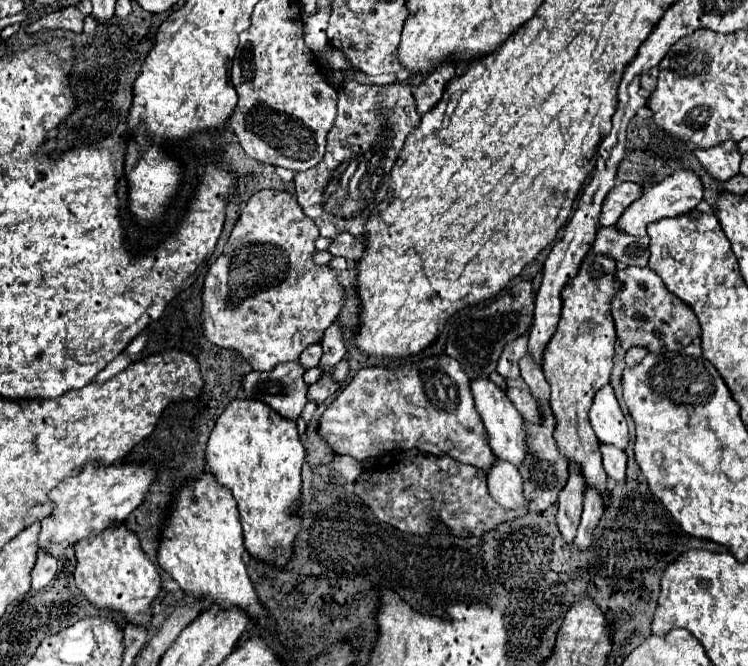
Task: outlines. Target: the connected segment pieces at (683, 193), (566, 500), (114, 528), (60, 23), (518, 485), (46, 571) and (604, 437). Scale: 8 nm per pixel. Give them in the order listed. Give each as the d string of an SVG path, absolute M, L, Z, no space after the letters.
M676 171L668 179L664 179L660 183L654 183L654 187L644 189L642 197L636 199L636 203L632 203L622 213L622 217L618 219L616 227L618 227L618 231L630 233L634 237L644 237L646 235L646 227L650 223L666 219L666 217L676 217L680 213L694 211L696 205L702 201L702 197L704 197L704 185L702 185L702 181L700 181L700 177L696 173L694 171Z
M570 463L568 471L570 471L568 483L560 491L560 495L558 495L556 523L558 523L560 533L564 535L564 539L568 543L572 543L574 537L576 537L580 515L582 515L582 499L584 499L584 485L586 485L586 481L584 481L580 465Z
M112 523L100 535L88 535L88 539L76 543L74 549L76 587L88 597L88 601L100 609L124 613L132 623L150 625L152 617L148 615L148 609L162 587L162 579L154 563L142 551L138 537L124 523Z
M62 7L40 17L38 21L32 21L24 29L26 33L46 31L46 29L66 29L66 31L82 33L82 25L84 25L84 15L80 13L78 7Z
M496 459L488 469L486 479L488 479L488 493L498 505L506 509L518 509L528 505L528 501L522 495L524 481L518 469L512 467L512 463L504 463L502 459Z
M48 549L38 551L38 561L32 569L32 589L44 589L56 575L56 557Z
M610 385L600 387L600 391L596 391L592 409L590 409L590 425L602 443L610 443L620 449L626 447L626 443L628 443L626 417L622 413Z

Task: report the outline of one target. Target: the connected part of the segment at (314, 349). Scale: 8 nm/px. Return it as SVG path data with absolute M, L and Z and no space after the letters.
M316 343L316 345L310 345L304 349L304 353L300 355L300 363L304 363L306 369L312 369L320 363L320 355L322 355L322 345Z

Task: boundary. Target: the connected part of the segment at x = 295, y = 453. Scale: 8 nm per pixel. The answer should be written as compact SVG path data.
M234 399L222 415L216 419L216 425L208 439L208 451L206 461L212 475L218 479L220 485L228 487L236 499L240 523L244 531L244 547L246 551L256 557L274 563L278 569L286 563L290 557L292 543L296 539L296 533L300 531L300 517L290 511L290 507L300 497L300 469L304 463L304 447L300 443L296 423L290 419L284 419L278 415L272 407L258 399Z

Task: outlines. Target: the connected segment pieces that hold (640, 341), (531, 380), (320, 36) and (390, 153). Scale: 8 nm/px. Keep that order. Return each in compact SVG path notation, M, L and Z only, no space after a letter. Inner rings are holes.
M626 267L616 273L622 289L612 299L612 317L616 323L618 343L624 351L630 347L648 347L650 353L678 351L700 337L700 325L694 311L672 295L662 279L650 267Z
M524 355L524 359L520 359L520 377L526 381L536 399L542 399L544 405L550 403L550 387L542 375L540 363L532 361L530 355Z
M324 7L316 15L312 15L310 19L304 21L304 39L306 39L308 47L314 53L322 53L322 49L328 43L328 39L326 39L326 27L328 27L330 13L332 13L332 9Z
M412 75L408 81L384 87L354 81L338 85L338 117L328 133L326 155L318 167L296 173L294 177L298 203L316 223L322 237L334 239L344 231L356 237L366 233L364 225L368 215L386 197L388 175L396 163L404 139L414 127L420 125L412 87L420 85L424 79L426 75Z

